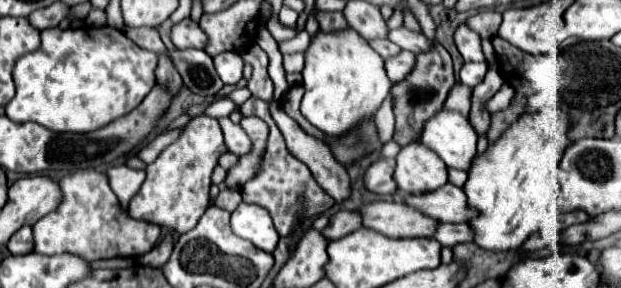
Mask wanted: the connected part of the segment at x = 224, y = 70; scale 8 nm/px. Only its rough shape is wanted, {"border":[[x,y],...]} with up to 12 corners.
{"border":[[236,53],[214,57],[218,77],[226,85],[242,79],[244,61]]}

